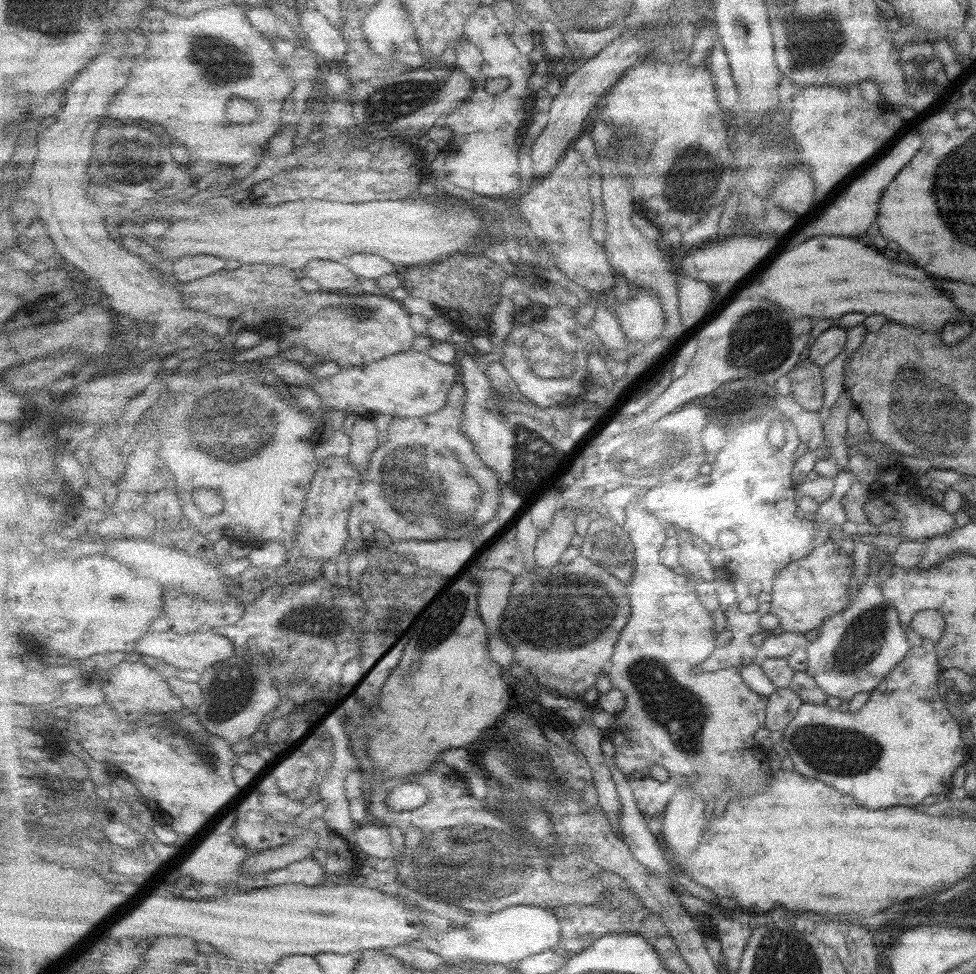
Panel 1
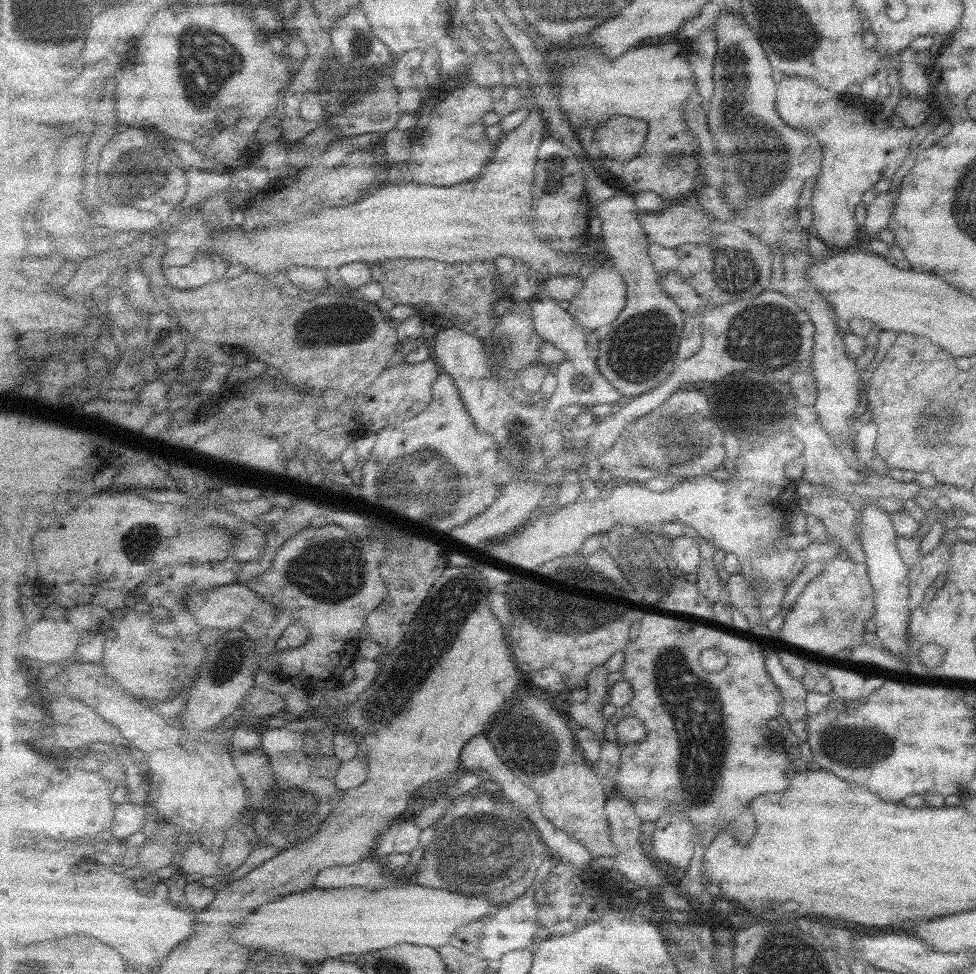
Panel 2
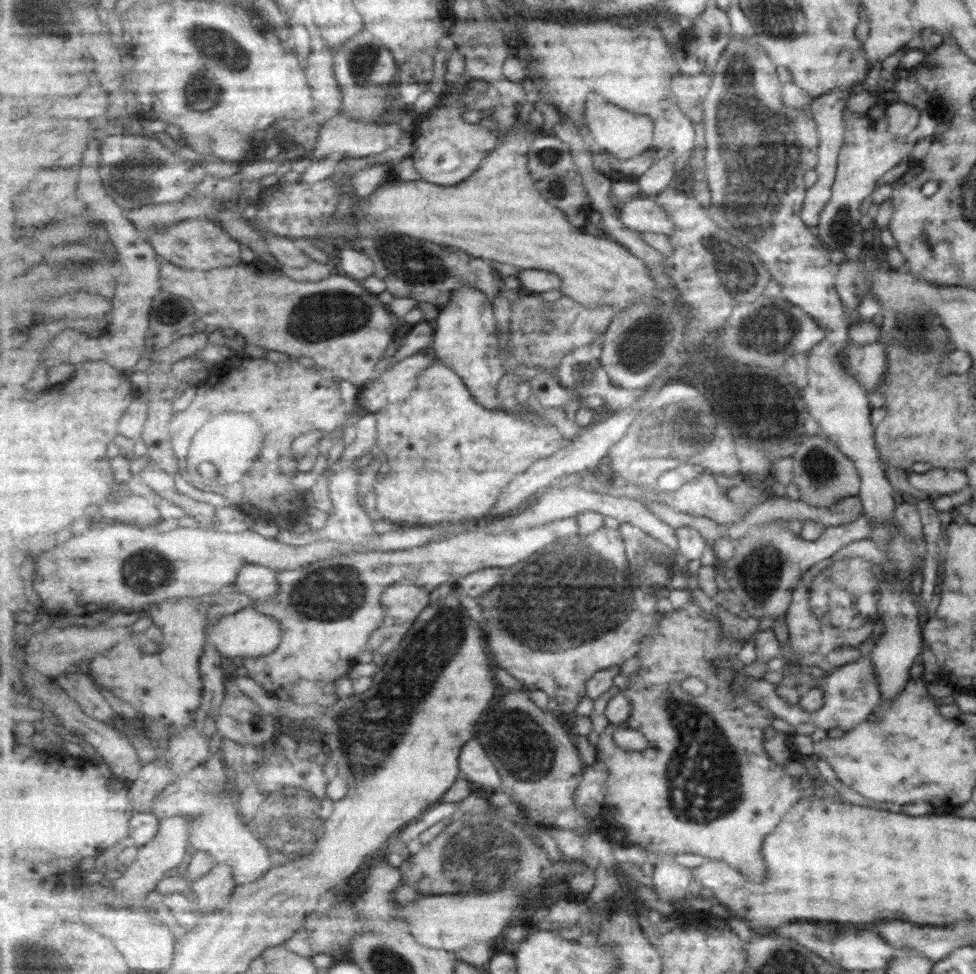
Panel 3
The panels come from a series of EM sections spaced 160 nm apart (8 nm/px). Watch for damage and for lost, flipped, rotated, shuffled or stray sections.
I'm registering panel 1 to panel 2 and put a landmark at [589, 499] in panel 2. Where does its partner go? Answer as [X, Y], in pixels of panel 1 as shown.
[574, 503]

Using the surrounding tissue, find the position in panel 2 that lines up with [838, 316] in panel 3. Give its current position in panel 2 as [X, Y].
[836, 322]

